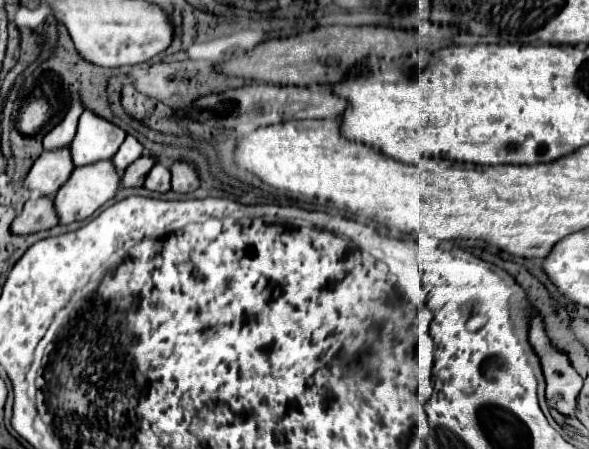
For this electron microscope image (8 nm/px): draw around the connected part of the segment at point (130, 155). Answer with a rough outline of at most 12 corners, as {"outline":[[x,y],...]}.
{"outline":[[127,135],[113,155],[117,173],[123,175],[143,147],[133,135]]}

